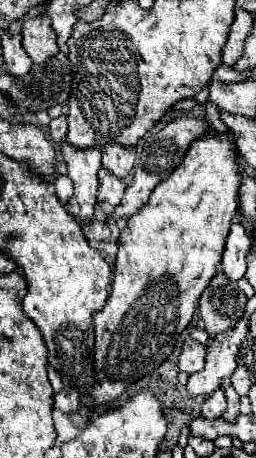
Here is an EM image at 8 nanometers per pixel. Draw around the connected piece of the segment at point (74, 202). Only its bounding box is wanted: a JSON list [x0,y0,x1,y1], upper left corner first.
[62,141,100,223]

